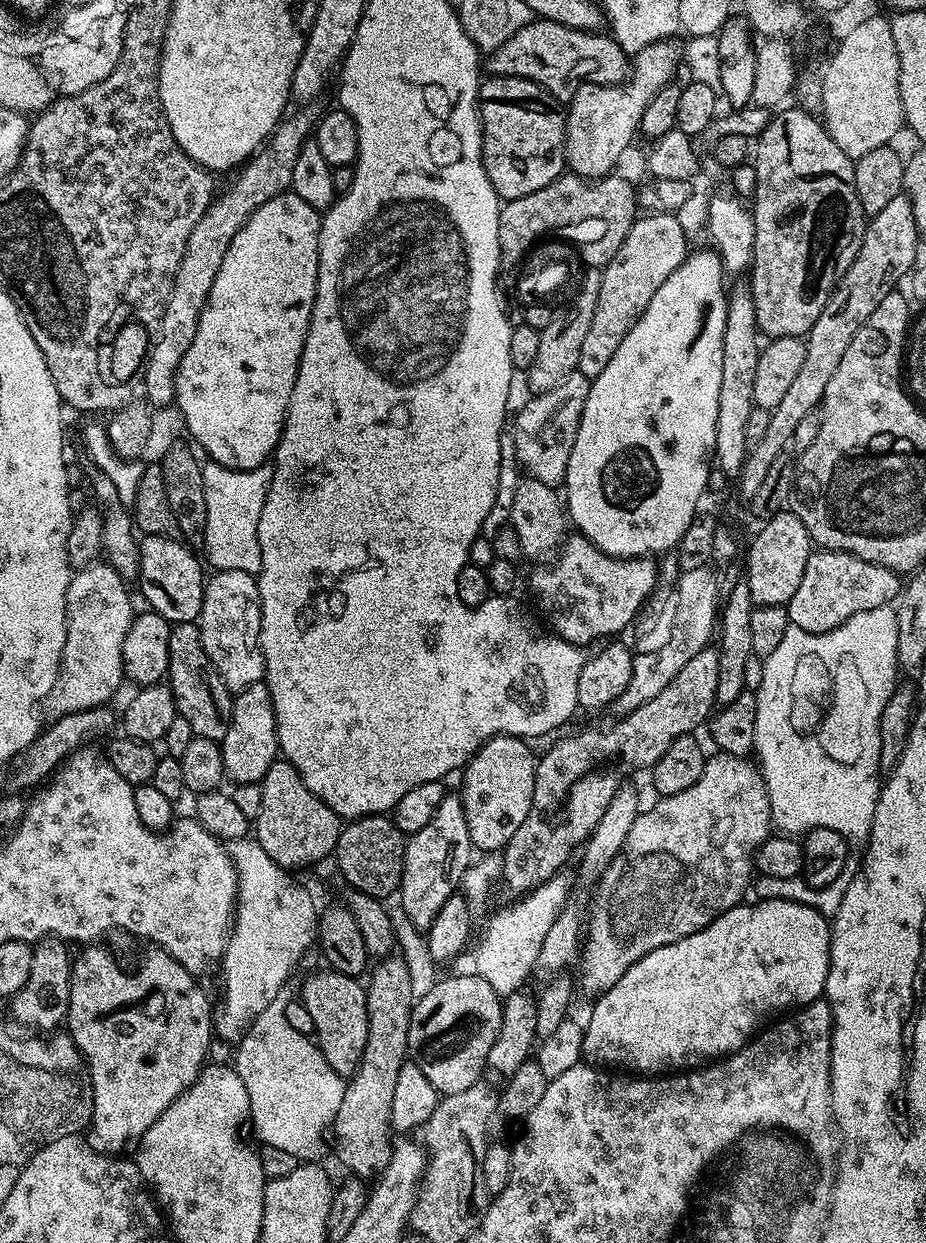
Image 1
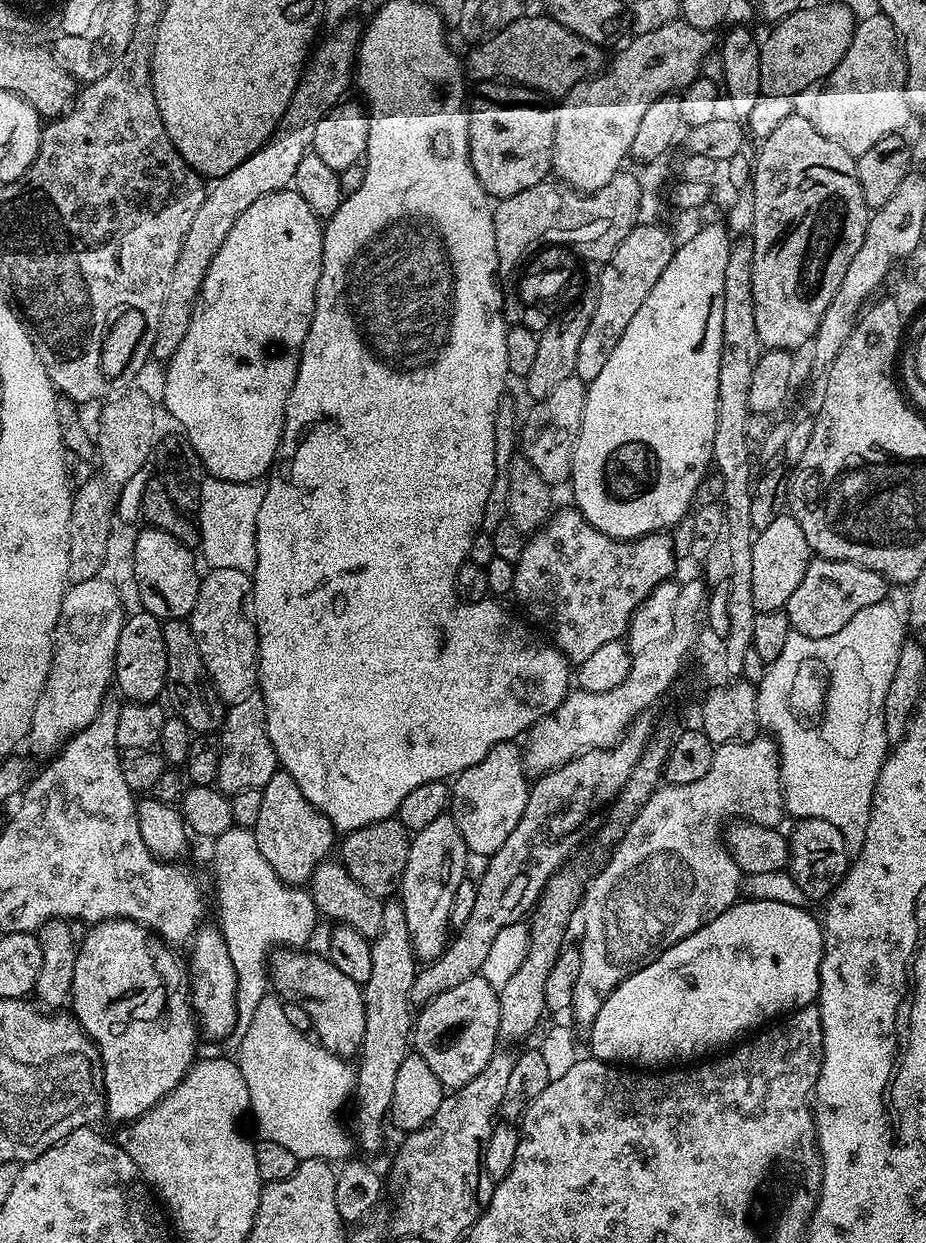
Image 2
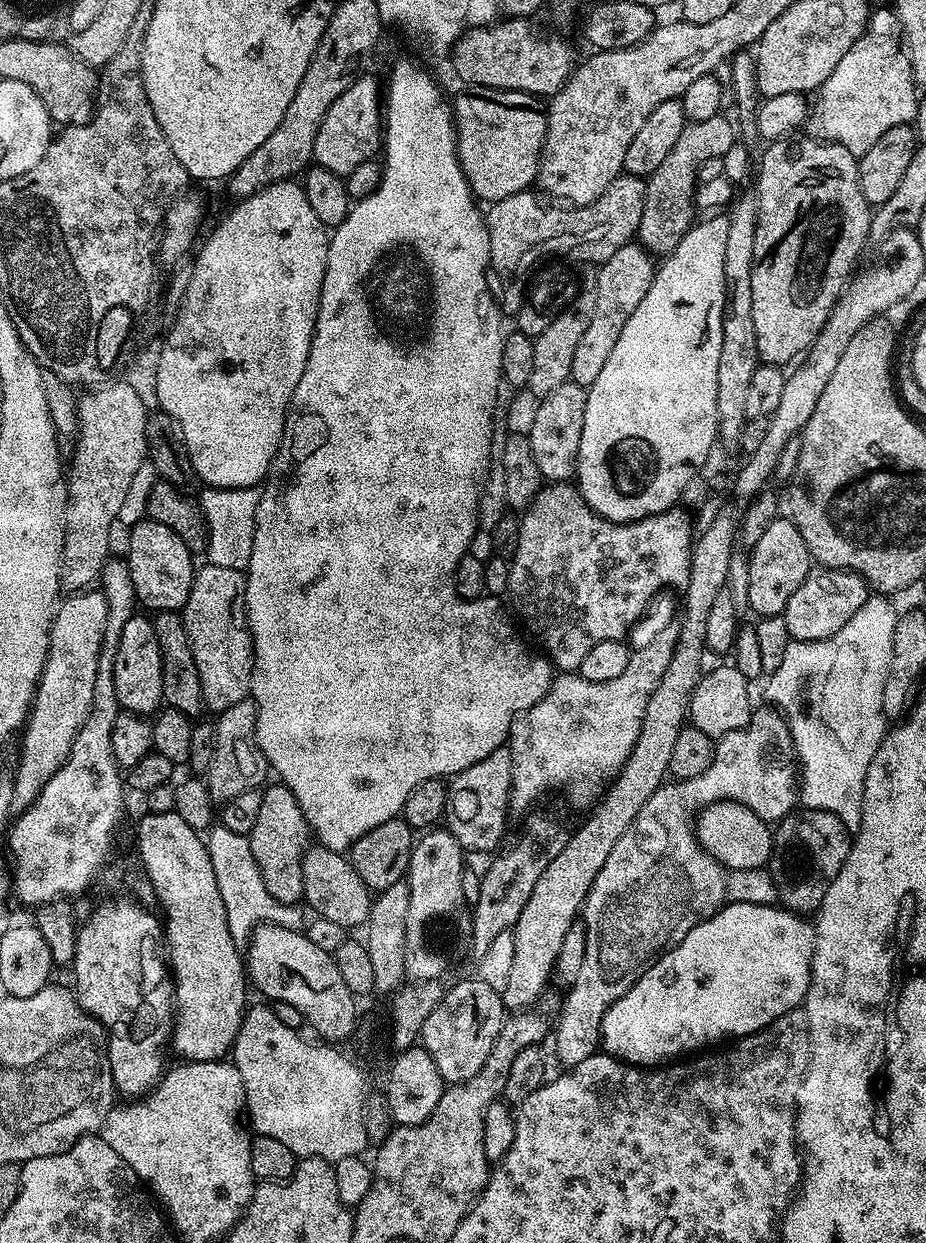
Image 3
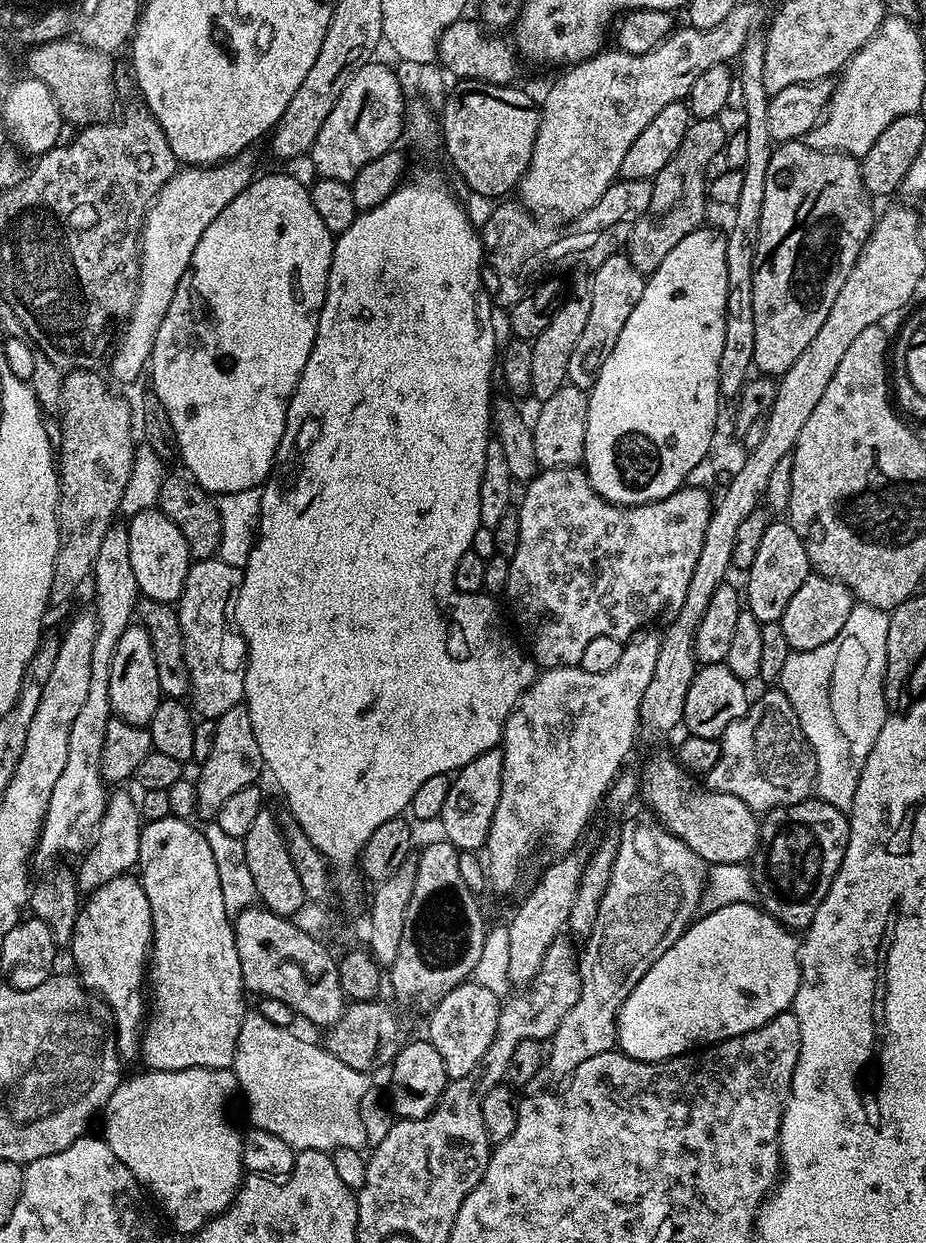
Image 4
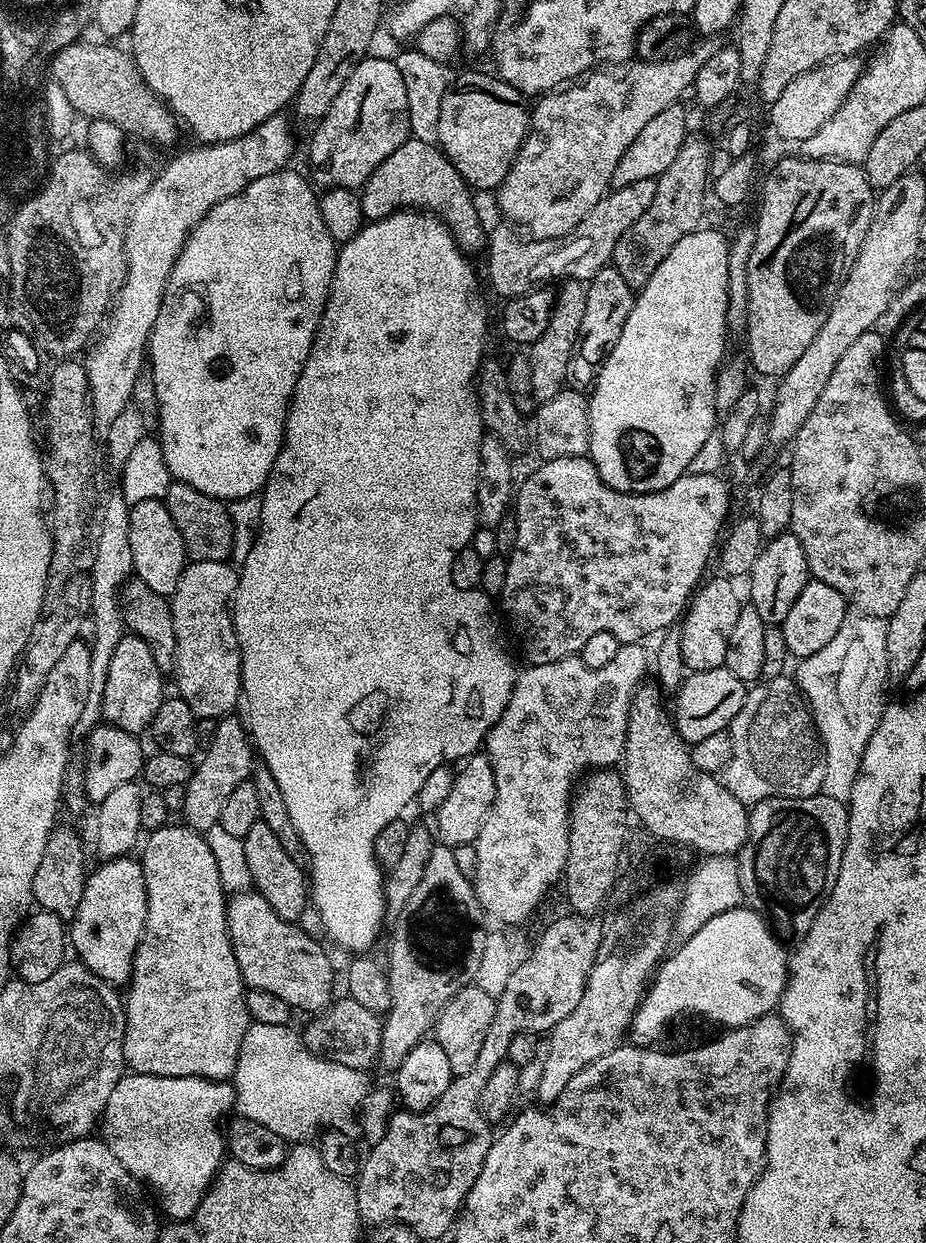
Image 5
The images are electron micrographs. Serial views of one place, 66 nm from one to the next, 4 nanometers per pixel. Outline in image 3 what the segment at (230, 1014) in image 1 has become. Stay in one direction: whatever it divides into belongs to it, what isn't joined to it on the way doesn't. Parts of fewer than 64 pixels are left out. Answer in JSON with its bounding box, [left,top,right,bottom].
[206,826,304,946]

